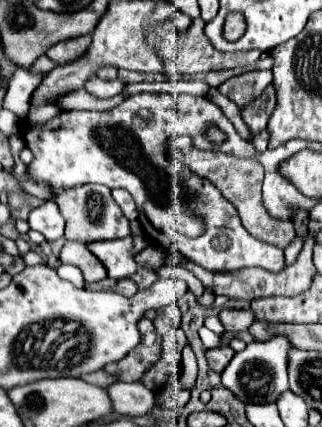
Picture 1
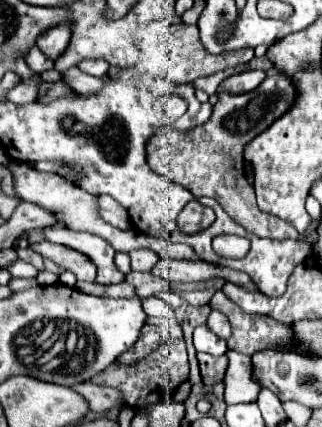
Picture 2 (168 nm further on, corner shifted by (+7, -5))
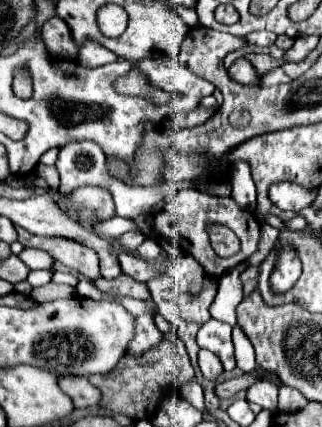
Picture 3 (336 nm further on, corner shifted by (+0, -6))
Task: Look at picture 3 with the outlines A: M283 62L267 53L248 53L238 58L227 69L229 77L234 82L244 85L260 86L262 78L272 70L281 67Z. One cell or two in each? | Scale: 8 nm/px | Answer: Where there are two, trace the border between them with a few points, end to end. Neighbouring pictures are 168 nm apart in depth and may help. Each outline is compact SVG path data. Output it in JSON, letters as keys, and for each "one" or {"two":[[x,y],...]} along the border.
{"A":{"two":[[243,57],[251,64],[255,74],[260,79]]}}

